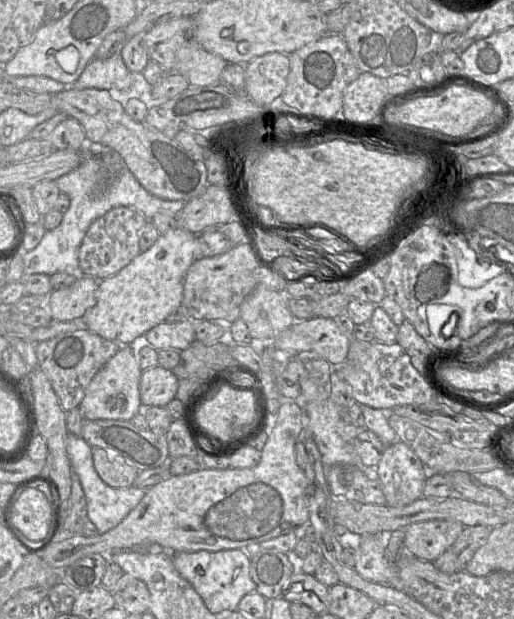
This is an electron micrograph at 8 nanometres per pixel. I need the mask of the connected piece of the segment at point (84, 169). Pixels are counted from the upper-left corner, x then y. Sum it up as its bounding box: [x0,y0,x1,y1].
[23,148,186,279]

